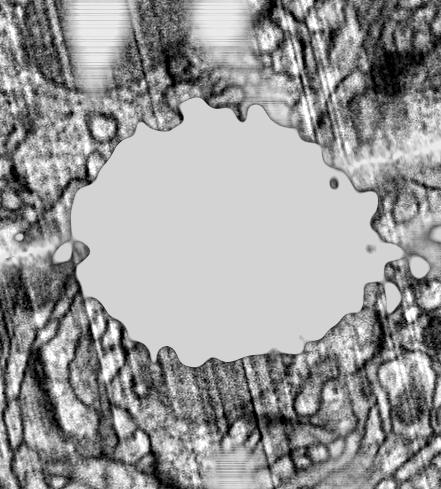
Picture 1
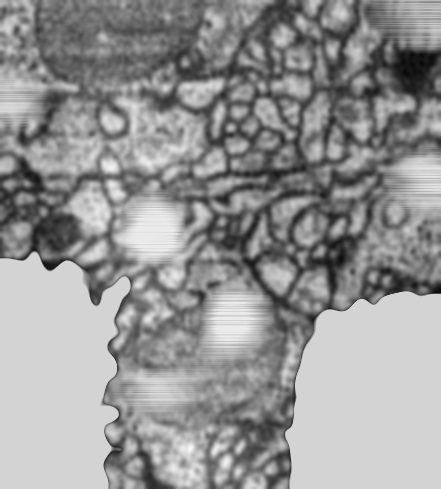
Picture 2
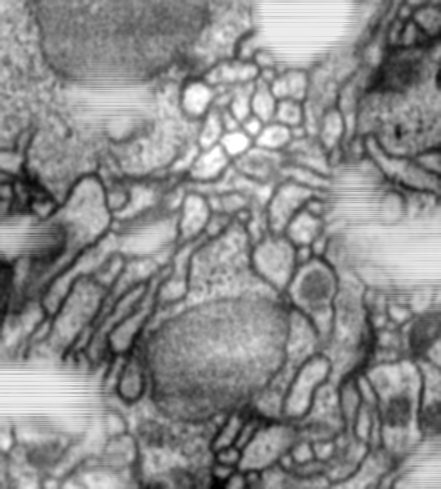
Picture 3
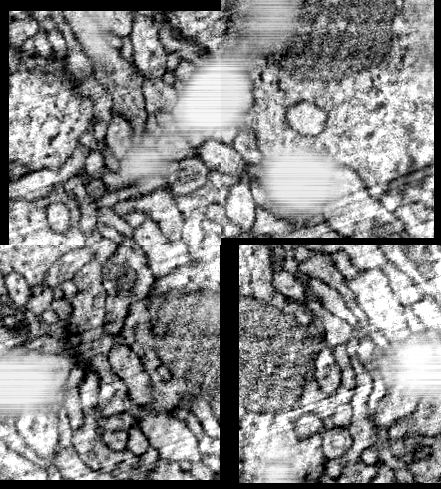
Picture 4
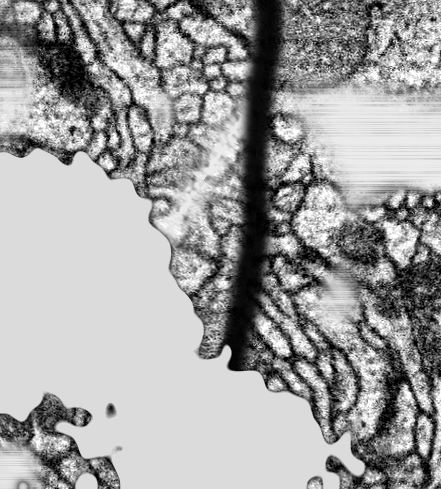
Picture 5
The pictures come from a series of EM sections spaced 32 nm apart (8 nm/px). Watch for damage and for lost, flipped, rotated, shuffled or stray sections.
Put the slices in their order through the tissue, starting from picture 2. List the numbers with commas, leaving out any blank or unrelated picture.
2, 1, 5, 3, 4

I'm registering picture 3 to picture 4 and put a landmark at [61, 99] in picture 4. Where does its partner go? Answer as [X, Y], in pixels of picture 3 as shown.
[388, 88]

